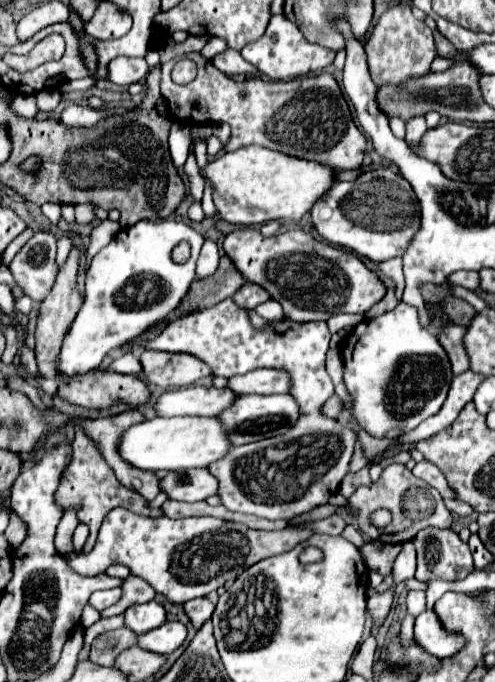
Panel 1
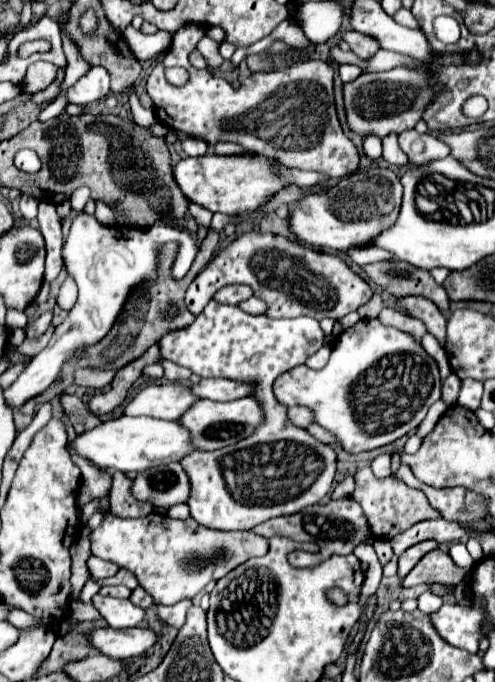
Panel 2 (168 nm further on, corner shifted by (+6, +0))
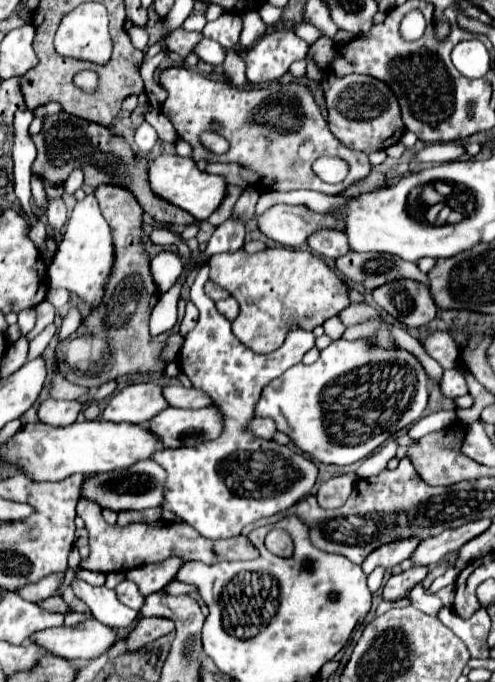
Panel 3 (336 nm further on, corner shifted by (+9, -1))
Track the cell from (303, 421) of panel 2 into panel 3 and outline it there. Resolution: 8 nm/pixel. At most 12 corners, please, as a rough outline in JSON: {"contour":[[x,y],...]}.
{"contour":[[255,418],[247,430],[259,438],[271,438],[275,422],[271,418]]}

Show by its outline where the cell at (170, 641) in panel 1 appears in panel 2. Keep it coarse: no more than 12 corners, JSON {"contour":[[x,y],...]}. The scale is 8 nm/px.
{"contour":[[150,627],[96,629],[92,645],[114,659],[132,659],[156,645]]}

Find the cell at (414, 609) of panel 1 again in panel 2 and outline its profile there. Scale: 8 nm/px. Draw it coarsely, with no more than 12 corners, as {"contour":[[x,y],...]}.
{"contour":[[430,591],[418,597],[418,609],[432,613],[442,605],[442,597]]}

